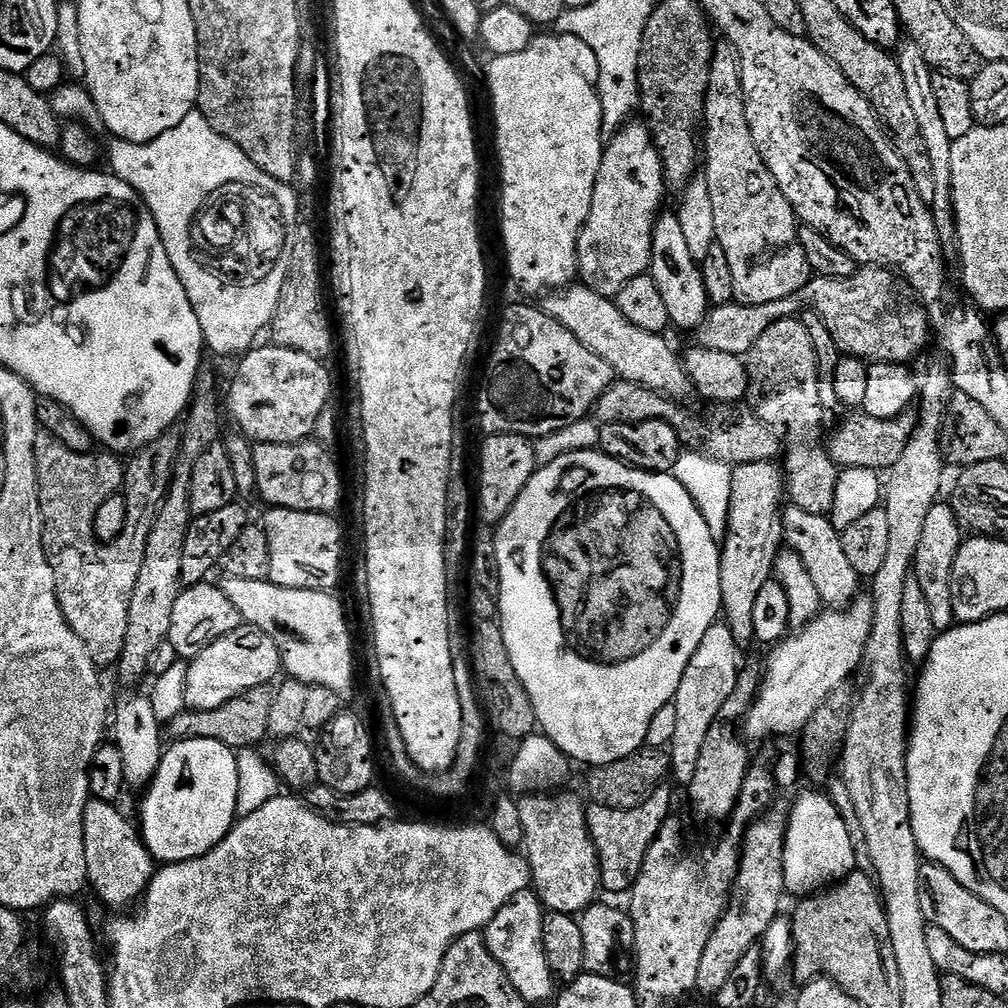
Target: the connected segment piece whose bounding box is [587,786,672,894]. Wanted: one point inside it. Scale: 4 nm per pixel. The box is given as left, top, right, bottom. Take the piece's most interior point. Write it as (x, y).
(622, 838)

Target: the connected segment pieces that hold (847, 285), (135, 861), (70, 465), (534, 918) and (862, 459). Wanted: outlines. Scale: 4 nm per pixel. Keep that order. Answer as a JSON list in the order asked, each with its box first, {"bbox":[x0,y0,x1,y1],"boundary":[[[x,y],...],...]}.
[{"bbox":[697,265,932,363],"boundary":[[[865,265],[848,277],[814,276],[798,297],[787,296],[775,302],[758,304],[736,300],[730,304],[715,305],[698,326],[697,343],[704,348],[746,356],[770,325],[797,315],[800,299],[826,322],[841,353],[868,362],[909,363],[925,348],[928,336],[932,334],[931,320],[918,303],[911,285],[902,281],[891,269]]]},{"bbox":[84,799,154,910],"boundary":[[[89,799],[84,815],[86,870],[90,888],[100,895],[100,900],[106,907],[128,910],[132,903],[135,905],[147,893],[154,875],[154,861],[137,825],[133,821],[131,824],[118,809],[116,804]]]},{"bbox":[34,430,140,666],"boundary":[[[51,430],[39,432],[34,442],[34,458],[38,470],[38,494],[44,519],[44,549],[50,566],[54,570],[58,602],[70,630],[74,630],[74,634],[78,634],[78,638],[82,638],[82,646],[86,646],[90,658],[97,666],[115,665],[120,659],[126,642],[130,598],[134,594],[134,586],[138,582],[140,562],[137,553],[118,550],[111,543],[101,542],[94,530],[94,518],[97,514],[97,507],[102,506],[102,502],[106,502],[106,498],[117,495],[123,489],[125,465],[119,455],[107,450],[99,450],[100,452],[90,456],[72,447],[76,446],[61,440]]]},{"bbox":[483,891,558,1006],"boundary":[[[535,891],[519,892],[489,922],[483,933],[490,954],[500,963],[502,970],[506,970],[514,990],[518,990],[518,994],[530,1006],[544,1004],[548,999],[549,1003],[558,988],[557,981],[546,962],[546,950],[542,946],[542,926],[545,915],[546,909]]]},{"bbox":[826,410,917,470],"boundary":[[[856,410],[853,416],[848,416],[836,428],[832,437],[827,437],[826,447],[830,458],[841,469],[845,468],[875,468],[891,470],[898,458],[902,458],[902,450],[912,441],[912,432],[916,428],[917,413],[905,410],[899,416],[876,418],[869,416],[863,410]]]}]

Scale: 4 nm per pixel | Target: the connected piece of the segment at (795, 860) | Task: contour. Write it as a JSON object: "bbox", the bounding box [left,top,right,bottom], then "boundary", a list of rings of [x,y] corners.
{"bbox":[783,788,857,900],"boundary":[[[810,788],[806,789],[793,804],[786,823],[788,828],[784,837],[783,876],[785,891],[791,897],[794,895],[795,898],[801,900],[815,895],[832,885],[840,883],[857,869],[856,851],[853,849],[849,831],[846,830],[845,820],[841,818],[836,804],[833,803],[829,795],[825,793],[822,795]]]}

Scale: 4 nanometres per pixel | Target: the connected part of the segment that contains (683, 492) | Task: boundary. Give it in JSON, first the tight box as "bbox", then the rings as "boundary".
{"bbox":[494,450,721,766],"boundary":[[[577,450],[574,452],[566,452],[557,455],[555,458],[549,459],[545,464],[548,464],[545,468],[544,465],[537,467],[535,474],[530,478],[530,482],[522,490],[518,502],[514,502],[514,506],[508,511],[506,518],[500,521],[494,532],[496,561],[498,562],[498,570],[500,571],[498,623],[502,630],[502,634],[506,638],[506,650],[510,650],[510,662],[514,662],[514,670],[518,674],[518,678],[522,682],[522,686],[526,690],[530,702],[534,706],[534,714],[536,715],[536,723],[539,731],[547,736],[549,740],[553,740],[554,743],[563,750],[565,756],[571,758],[573,761],[581,760],[584,764],[592,764],[591,766],[618,764],[621,760],[635,757],[637,755],[636,751],[638,751],[640,747],[642,749],[645,747],[648,731],[650,730],[650,722],[654,718],[654,714],[658,714],[658,710],[662,710],[665,706],[675,701],[676,691],[682,682],[682,674],[686,674],[686,666],[690,666],[690,658],[694,658],[694,650],[698,650],[698,646],[702,646],[702,638],[706,638],[706,630],[710,630],[710,626],[717,623],[718,617],[721,615],[721,545],[710,534],[710,530],[706,526],[706,518],[702,518],[702,514],[698,510],[694,498],[690,498],[690,494],[679,482],[677,482],[675,475],[662,472],[646,472],[642,468],[633,468],[631,464],[625,464],[623,460],[615,460],[614,457],[608,456],[603,450]]]}

